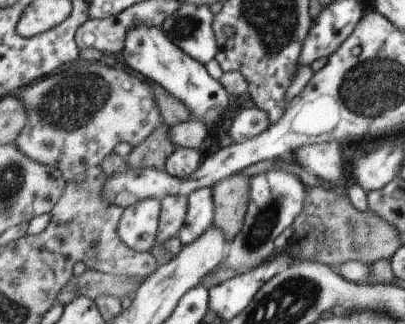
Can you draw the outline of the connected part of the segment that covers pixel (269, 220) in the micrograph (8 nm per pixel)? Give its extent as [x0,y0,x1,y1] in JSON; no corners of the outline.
[205,169,307,288]

